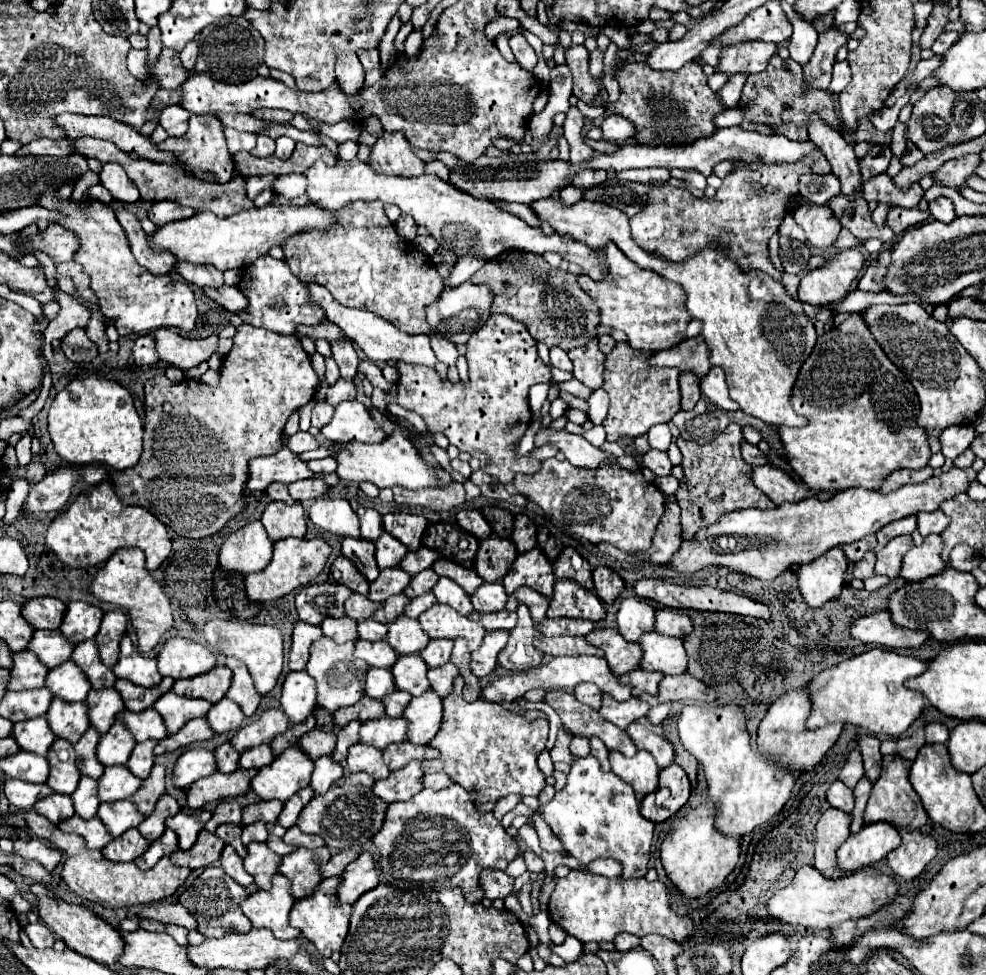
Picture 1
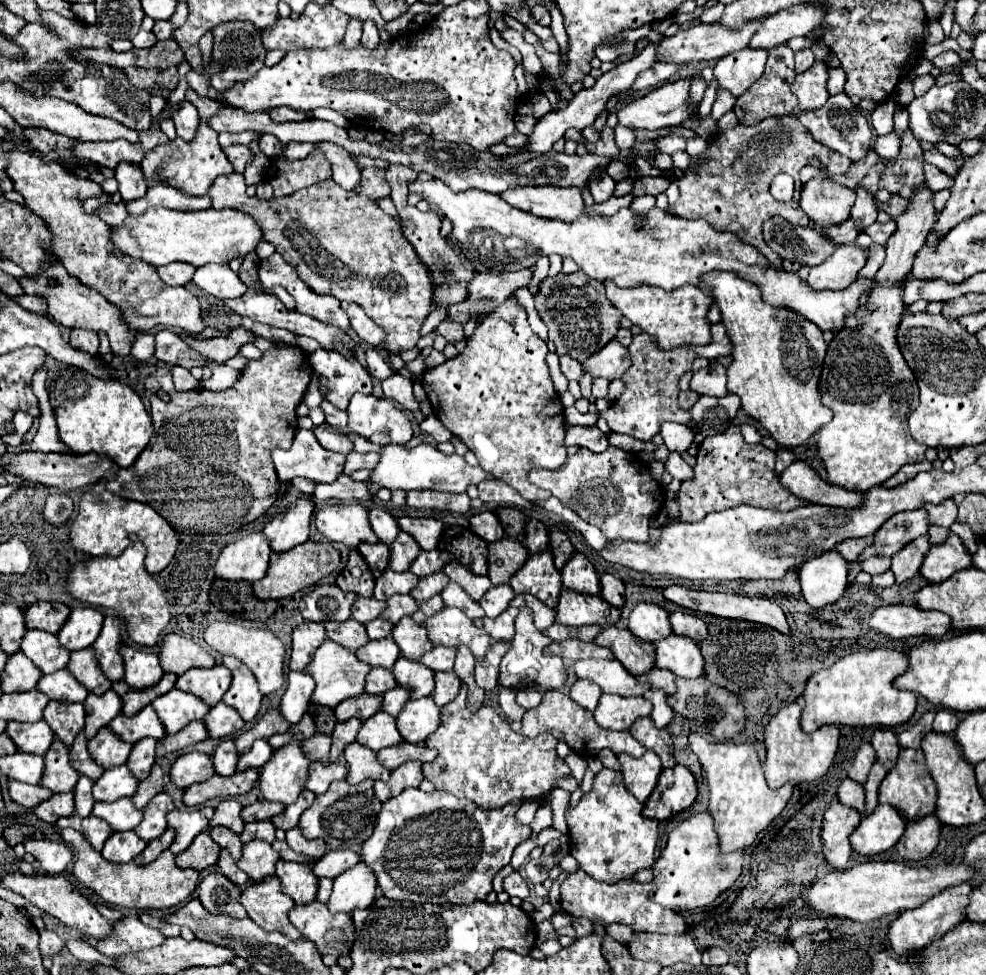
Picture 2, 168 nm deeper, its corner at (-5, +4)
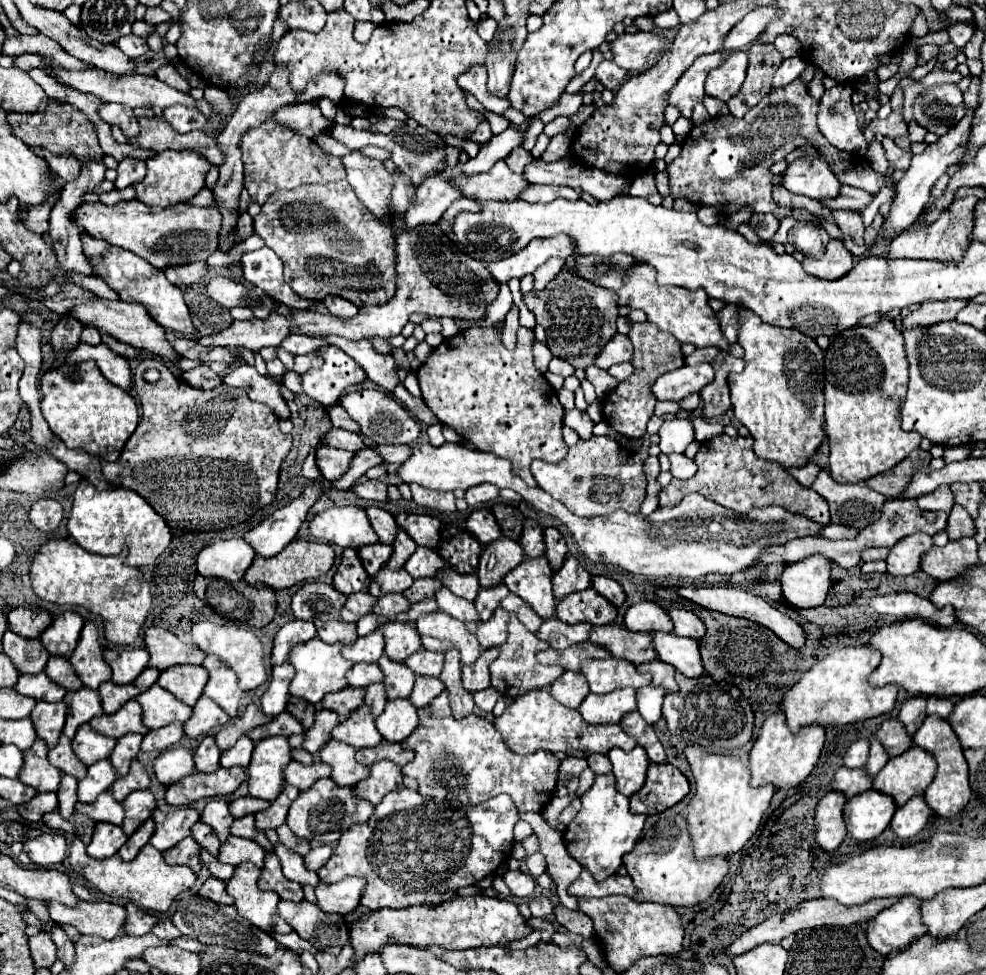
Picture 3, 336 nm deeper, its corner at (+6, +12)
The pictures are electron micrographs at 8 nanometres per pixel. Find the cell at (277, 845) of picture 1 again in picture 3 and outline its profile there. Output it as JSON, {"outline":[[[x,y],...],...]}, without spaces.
{"outline":[[[274,844],[274,854],[280,858],[280,864],[282,864],[282,870],[284,870],[284,876],[292,882],[298,882],[298,884],[310,884],[310,886],[316,886],[318,884],[318,874],[308,870],[302,862],[302,856],[284,848],[282,844]]]}

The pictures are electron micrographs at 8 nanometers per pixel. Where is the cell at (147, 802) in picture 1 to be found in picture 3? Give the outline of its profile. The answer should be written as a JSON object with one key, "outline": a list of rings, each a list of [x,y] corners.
{"outline":[[[134,760],[132,762],[132,766],[130,766],[130,772],[126,774],[126,776],[120,776],[114,784],[112,784],[112,796],[118,800],[118,802],[122,802],[130,792],[134,792],[134,790],[144,790],[144,788],[148,788],[150,786],[150,776],[148,776],[148,772],[146,772],[146,768],[138,762],[138,760]]]}

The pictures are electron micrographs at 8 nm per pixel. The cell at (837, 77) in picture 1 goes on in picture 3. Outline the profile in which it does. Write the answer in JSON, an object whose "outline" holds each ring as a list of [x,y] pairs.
{"outline":[[[816,68],[814,78],[812,78],[812,82],[808,84],[808,90],[810,90],[810,94],[812,94],[816,100],[820,100],[820,98],[822,98],[822,94],[824,94],[824,84],[822,84],[822,78],[824,78],[824,74]]]}

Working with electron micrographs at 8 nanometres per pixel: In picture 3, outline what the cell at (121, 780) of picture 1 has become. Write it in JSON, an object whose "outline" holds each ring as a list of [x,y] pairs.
{"outline":[[[100,760],[92,766],[88,766],[86,778],[78,782],[78,800],[80,802],[94,802],[98,794],[110,790],[112,782],[118,778],[116,770],[112,768],[110,760]]]}

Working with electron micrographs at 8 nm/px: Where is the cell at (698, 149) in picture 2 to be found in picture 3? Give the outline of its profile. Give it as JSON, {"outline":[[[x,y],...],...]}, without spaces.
{"outline":[[[681,116],[673,124],[672,130],[675,136],[686,137],[690,133],[691,128],[693,128],[693,126],[694,126],[694,123],[692,119],[688,119],[688,118]]]}

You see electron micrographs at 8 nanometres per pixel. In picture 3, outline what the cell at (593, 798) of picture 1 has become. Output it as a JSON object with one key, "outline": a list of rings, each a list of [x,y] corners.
{"outline":[[[614,774],[596,776],[592,788],[582,794],[580,802],[582,808],[566,826],[564,846],[568,854],[576,858],[582,864],[582,868],[590,870],[590,874],[596,880],[604,880],[616,874],[616,870],[622,866],[622,856],[638,844],[646,816],[632,814],[628,810],[628,798],[616,790]]]}

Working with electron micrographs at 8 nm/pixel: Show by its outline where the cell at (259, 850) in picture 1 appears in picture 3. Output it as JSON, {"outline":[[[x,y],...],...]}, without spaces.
{"outline":[[[228,836],[228,840],[220,846],[220,862],[232,864],[232,866],[240,866],[244,862],[252,862],[254,866],[262,868],[264,864],[264,850],[260,844],[248,840],[248,838],[240,838],[240,836]]]}

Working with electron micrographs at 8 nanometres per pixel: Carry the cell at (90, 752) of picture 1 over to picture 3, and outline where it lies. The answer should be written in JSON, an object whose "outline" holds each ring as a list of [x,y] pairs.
{"outline":[[[64,734],[60,736],[58,744],[54,748],[50,748],[48,760],[50,760],[52,766],[62,770],[64,774],[70,774],[78,780],[82,780],[86,776],[86,766],[76,758],[76,754],[72,750],[72,742]]]}

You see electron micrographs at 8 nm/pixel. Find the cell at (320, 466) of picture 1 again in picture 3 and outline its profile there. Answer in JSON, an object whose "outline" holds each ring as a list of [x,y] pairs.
{"outline":[[[376,446],[378,454],[382,454],[384,462],[404,462],[408,456],[410,456],[410,448],[408,446]]]}

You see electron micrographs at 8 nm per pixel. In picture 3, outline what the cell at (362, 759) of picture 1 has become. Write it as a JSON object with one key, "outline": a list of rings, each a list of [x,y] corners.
{"outline":[[[330,740],[320,752],[322,762],[332,766],[330,778],[340,786],[354,786],[358,780],[364,780],[370,774],[370,768],[360,766],[360,762],[356,762],[354,756],[356,756],[356,748],[340,740]]]}

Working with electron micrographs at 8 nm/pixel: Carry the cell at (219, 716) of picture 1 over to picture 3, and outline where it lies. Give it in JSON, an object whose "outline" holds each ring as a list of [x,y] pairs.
{"outline":[[[202,696],[194,704],[194,714],[192,718],[184,724],[184,732],[190,738],[198,738],[202,734],[208,734],[216,726],[224,726],[230,720],[230,716],[208,696]]]}

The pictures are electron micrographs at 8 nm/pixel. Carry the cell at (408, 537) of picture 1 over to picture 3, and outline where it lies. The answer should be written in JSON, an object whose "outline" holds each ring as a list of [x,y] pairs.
{"outline":[[[396,514],[398,526],[408,532],[408,536],[426,548],[436,548],[440,540],[440,520],[434,516],[420,516],[420,514]]]}

